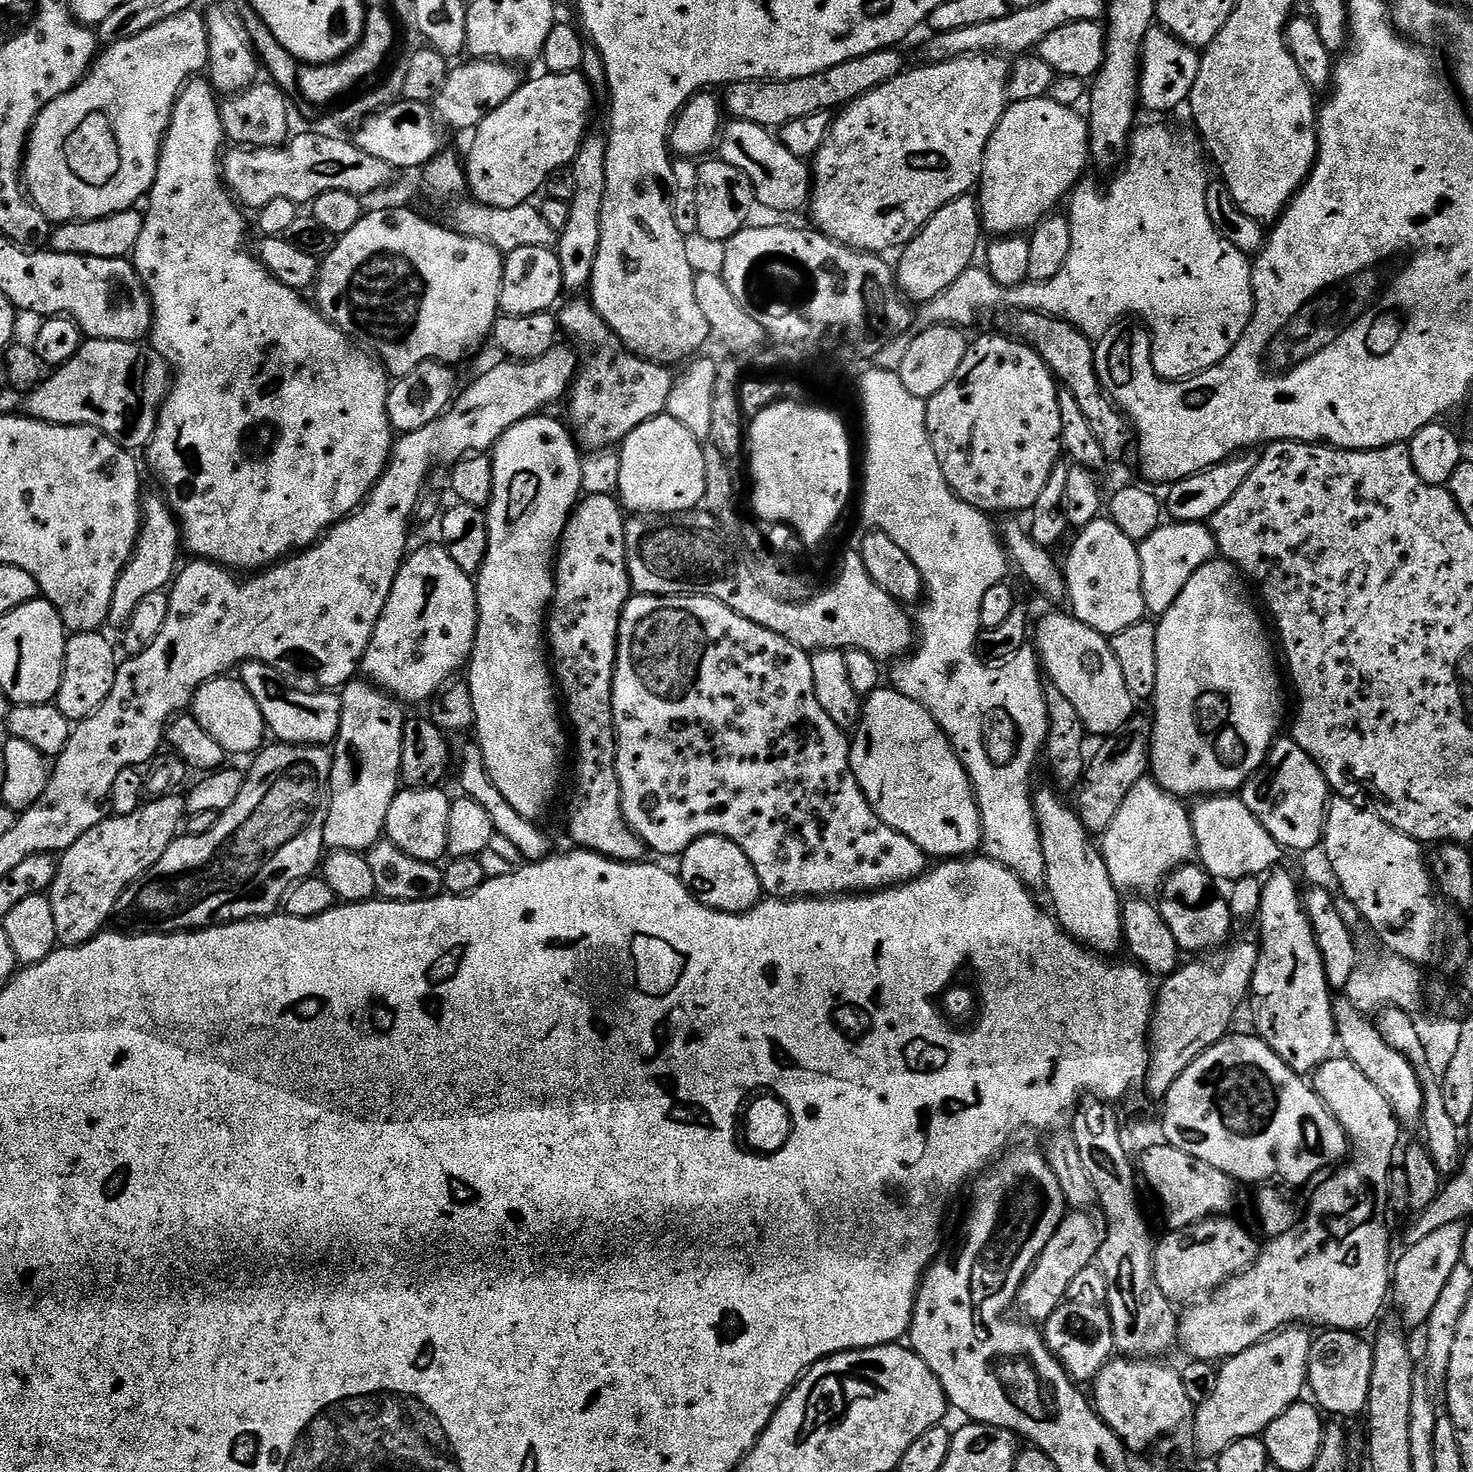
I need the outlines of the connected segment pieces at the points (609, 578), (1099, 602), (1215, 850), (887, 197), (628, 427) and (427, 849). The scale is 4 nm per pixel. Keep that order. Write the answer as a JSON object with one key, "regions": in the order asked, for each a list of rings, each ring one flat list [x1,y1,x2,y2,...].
{"regions":[[[594,494,585,495,572,509,572,515,568,517,564,533,560,539,558,555,554,560,554,579,556,591,552,593,550,611,546,617,546,644,550,649,550,664,554,669,554,680,558,685,559,695,562,697,562,708,566,713,567,723,570,725,570,736,576,739,576,765,572,768,572,801,568,804,568,832,577,849,597,852,605,856,607,860,620,860,623,864,635,864,645,859,646,845,639,834,626,822,622,802,620,801,620,783,616,773,616,727,614,726,614,714,612,713,612,683,614,682,614,670,616,669,616,639,620,633,620,619,626,602,633,595,634,589,628,577,628,563,626,562,626,534,624,525,625,513,622,505,615,495,603,496]],[[1098,518,1090,522,1079,529,1077,536,1080,537,1073,542,1072,549,1068,552,1068,561,1063,561,1062,564,1066,600,1067,603,1072,603,1071,615,1098,634,1111,638,1126,630,1126,626,1134,626,1145,619,1148,612,1142,590,1140,550,1137,541,1126,538,1126,534,1122,534,1122,530,1118,530,1118,526,1114,526,1114,522,1107,518]],[[1217,794,1203,797,1195,804,1190,815,1197,857,1201,867,1213,879,1235,882,1244,877,1258,878,1279,865,1277,863,1282,855,1280,844,1254,818,1253,812,1241,797,1234,794]],[[977,54,960,56,956,60,947,60,941,64,925,63,923,67,909,67,890,82,862,94,862,98,853,100,851,104,846,104,839,109,838,115,832,121,832,129,824,140,824,145,814,157,814,163,810,168,812,173,810,209,812,208,812,220,816,223,813,225,825,236,844,244,847,248,855,248,861,252,873,254,888,254,884,252,890,251,891,248,903,249,904,245,917,236,924,224,930,222,930,218,939,208,954,202,960,196,969,195,979,185,986,146,990,142,1005,108,1010,103,1008,98,1009,61,1000,54]],[[584,298,569,299,572,301,558,312,561,329,572,335,571,343,582,353,582,363,566,396,567,423,581,449,612,450,623,444,642,422,665,415,674,383,673,369,651,364,628,351,591,303,580,299]],[[443,787,409,788,396,793,394,802,386,814,384,831,387,839,398,846,410,858,418,858,427,864,436,864,448,856,448,831,450,830,450,806,452,800]]]}

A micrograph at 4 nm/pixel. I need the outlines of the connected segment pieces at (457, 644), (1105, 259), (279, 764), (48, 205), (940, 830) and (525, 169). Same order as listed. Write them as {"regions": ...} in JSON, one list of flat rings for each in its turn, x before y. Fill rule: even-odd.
{"regions":[[[435,543,418,549,416,553,413,551,401,564,390,598,386,598,386,606,378,618,378,626,374,626,370,646,366,646,366,654,360,661,363,679,405,705,431,701,459,673,456,671,459,668,461,671,472,659,472,647,476,641,478,602,473,577,467,576,462,566,450,558,443,543]],[[1152,124,1149,128,1137,127,1133,131,1130,151,1124,163,1111,173,1110,179,1112,181,1105,188,1100,184,1095,184,1092,180,1088,180,1089,178,1081,179,1080,183,1072,189,1070,199,1067,201,1067,204,1069,203,1069,210,1067,209,1068,223,1072,225,1070,258,1066,258,1066,266,1062,266,1062,270,1058,270,1058,274,1054,274,1054,278,1043,282,1025,282,1009,292,1009,289,1004,288,998,282,994,282,994,278,989,274,987,267,973,266,967,268,958,278,954,278,954,282,949,288,942,290,942,294,938,294,938,298,919,305,912,321,912,332,916,334,918,332,928,332,935,324,949,324,952,328,964,328,967,324,974,323,983,312,992,312,995,308,1006,307,1008,296,1012,296,1013,305,1011,307,1013,309,1021,312,1037,312,1038,314,1058,318,1062,322,1074,326,1093,342,1099,340,1101,336,1106,334,1106,330,1110,330,1125,318,1141,316,1145,320,1143,323,1152,338,1152,358,1156,365,1156,372,1164,380,1189,380,1190,377,1198,375,1199,372,1210,370,1215,364,1221,364,1230,354,1230,350,1234,350,1234,346,1242,338,1246,326,1252,320,1252,314,1256,310,1256,291,1252,288,1252,264,1249,257,1234,246,1230,246,1230,242,1226,242,1222,238,1222,234,1218,234,1214,222,1210,222,1210,214,1206,210,1206,190,1210,183,1208,172,1204,169,1206,156,1198,143,1197,137,1191,131,1189,132,1175,132,1174,129,1163,128,1160,124]],[[272,742,252,762,242,790,238,798,234,798,234,806,219,813,217,825,206,834,177,835,166,854,162,854,151,870,122,894,118,912,124,915,126,923,136,927,133,929,144,934,195,932,202,928,215,928,217,924,260,920,273,915,283,905,288,891,321,867,326,852,324,827,328,817,332,752,324,746]],[[189,10,174,14,174,18,166,18,166,22,158,22,158,26,150,26,142,34,134,38,126,38,117,44,109,44,95,57,94,63,88,69,83,80,75,84,69,92,54,98,36,115,36,123,32,125,28,133,28,146,24,153,24,167,22,179,24,187,30,199,42,210,42,214,53,225,75,224,86,220,101,220,107,216,113,216,119,212,126,212,137,207,136,204,145,199,152,190,152,183,158,170,160,161,160,146,164,143,164,135,170,126,172,111,176,105,176,99,180,97,180,91,188,85,188,81,199,77,208,66,208,21,203,11]],[[891,686,874,689,860,709,860,723,850,740,850,766,862,794,870,806,898,834,910,838,914,846,924,851,925,857,967,858,981,847,984,835,980,821,980,807,968,771,934,718,914,698,897,692]],[[583,71,570,74,554,74,548,72,544,76,536,76,533,80,525,79,520,89,498,110,494,110,474,130,476,136,472,140,472,149,466,159,467,191,472,192,471,199,478,204,485,204,498,210,510,210,514,206,522,206,533,199,535,192,544,187,546,178,554,170,567,168,578,154,585,136,589,135,588,119,592,116,592,95,594,89,584,77]]]}

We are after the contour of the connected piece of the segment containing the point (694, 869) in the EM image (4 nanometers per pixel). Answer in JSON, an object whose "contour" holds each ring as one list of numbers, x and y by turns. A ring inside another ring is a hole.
{"contour":[[703,836,679,857,678,875,700,904,715,912,748,912,762,899,760,879,746,854,724,836]]}

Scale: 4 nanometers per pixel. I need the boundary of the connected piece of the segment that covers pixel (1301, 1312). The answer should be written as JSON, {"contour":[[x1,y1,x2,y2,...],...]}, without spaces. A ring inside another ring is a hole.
{"contour":[[1330,1058,1321,1068,1316,1069,1314,1087,1348,1135,1350,1159,1343,1166,1337,1167,1329,1180,1321,1179,1315,1185,1317,1188,1308,1200,1308,1209,1305,1212,1303,1209,1295,1226,1286,1230,1286,1234,1269,1239,1268,1245,1259,1249,1255,1264,1225,1282,1211,1293,1210,1298,1183,1309,1178,1320,1178,1344,1189,1352,1192,1360,1229,1360,1231,1356,1250,1350,1250,1346,1258,1341,1293,1326,1326,1324,1322,1326,1359,1333,1362,1328,1370,1327,1379,1318,1384,1303,1389,1303,1388,1176,1394,1167,1392,1159,1395,1156,1397,1159,1401,1147,1402,1125,1396,1119,1394,1110,1390,1110,1390,1102,1386,1102,1378,1086,1374,1086,1374,1082,1370,1082,1370,1078,1366,1078,1366,1074,1362,1074,1354,1062,1346,1058,1336,1059]]}

